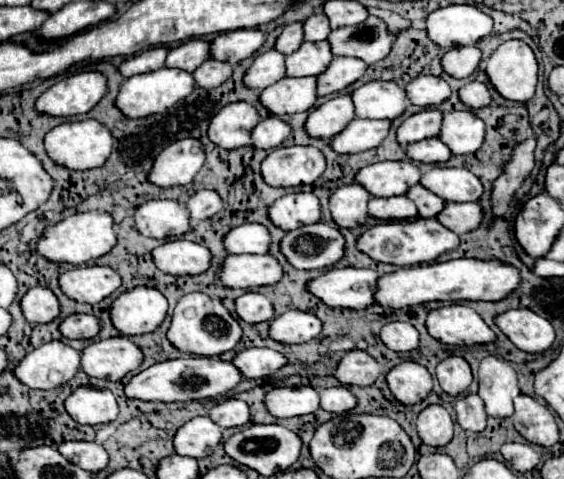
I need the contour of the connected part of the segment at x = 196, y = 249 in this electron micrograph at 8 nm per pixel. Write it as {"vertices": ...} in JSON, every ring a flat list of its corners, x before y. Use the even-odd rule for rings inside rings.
{"vertices":[[176,239,156,247,152,259,156,267,168,275,198,275,208,269,212,253,204,245]]}

